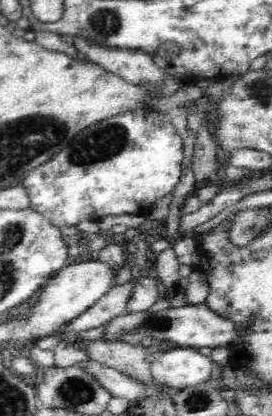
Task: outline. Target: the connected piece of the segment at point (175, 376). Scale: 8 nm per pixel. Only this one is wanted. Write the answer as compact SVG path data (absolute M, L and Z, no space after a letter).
M172 349L164 355L158 355L150 365L152 379L160 385L172 389L188 389L204 385L212 379L212 369L216 363L212 357L204 355L200 349Z

